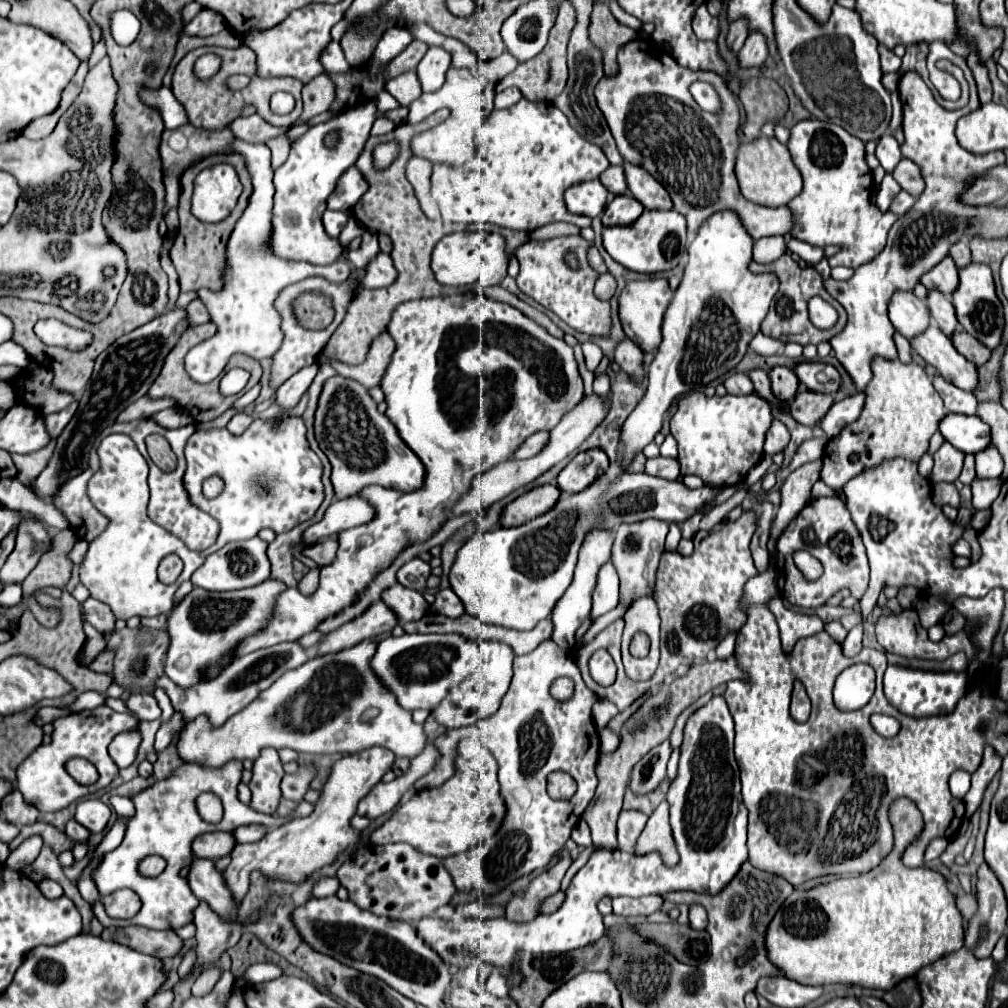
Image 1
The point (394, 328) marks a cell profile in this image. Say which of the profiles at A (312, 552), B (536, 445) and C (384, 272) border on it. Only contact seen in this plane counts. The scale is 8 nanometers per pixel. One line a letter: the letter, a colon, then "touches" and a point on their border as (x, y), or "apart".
A: touches (335, 556)
B: touches (527, 438)
C: apart

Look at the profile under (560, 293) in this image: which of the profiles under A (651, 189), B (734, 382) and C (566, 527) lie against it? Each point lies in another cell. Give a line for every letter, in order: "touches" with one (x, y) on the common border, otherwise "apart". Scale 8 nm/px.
A: apart
B: apart
C: apart

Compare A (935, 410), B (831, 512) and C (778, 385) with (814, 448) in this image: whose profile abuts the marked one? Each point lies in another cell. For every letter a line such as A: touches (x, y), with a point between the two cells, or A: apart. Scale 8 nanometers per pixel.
A: touches (823, 449)
B: apart
C: apart

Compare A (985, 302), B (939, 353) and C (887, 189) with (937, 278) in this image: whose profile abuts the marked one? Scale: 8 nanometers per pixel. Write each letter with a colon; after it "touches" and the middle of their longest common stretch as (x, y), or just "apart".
A: touches (958, 285)
B: apart
C: apart

